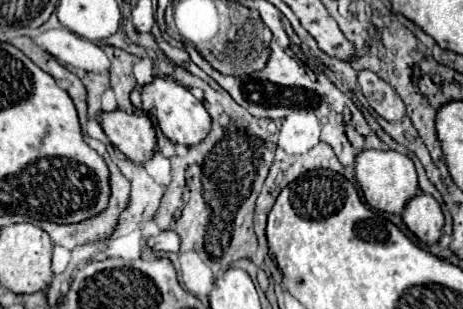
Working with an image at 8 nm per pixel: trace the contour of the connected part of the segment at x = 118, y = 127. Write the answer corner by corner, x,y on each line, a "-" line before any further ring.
121,108
101,112
99,124
109,142
131,162
143,164
157,150
155,128
145,114
127,114

